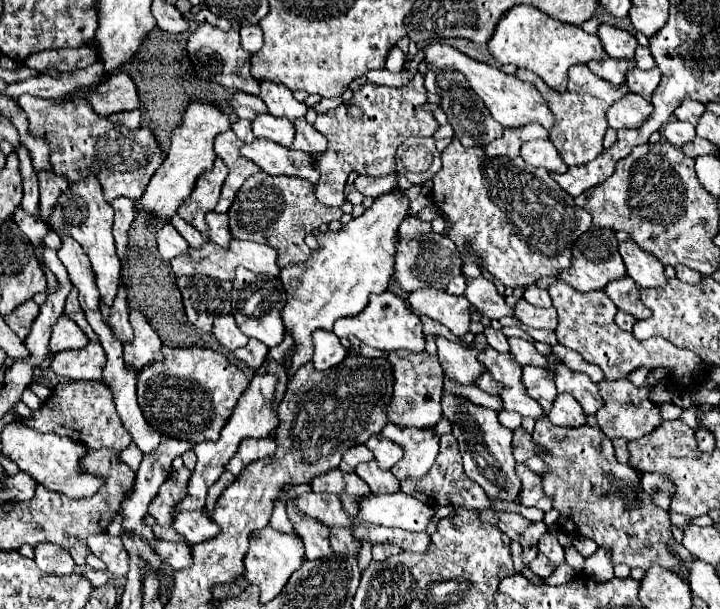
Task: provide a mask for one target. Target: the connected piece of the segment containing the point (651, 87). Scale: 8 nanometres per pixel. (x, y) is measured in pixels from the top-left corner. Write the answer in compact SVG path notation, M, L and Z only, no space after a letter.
M633 68L627 72L627 86L629 86L629 92L633 94L639 94L643 96L645 100L651 100L657 84L661 80L661 72L659 68L651 68L651 70L639 70L639 68Z

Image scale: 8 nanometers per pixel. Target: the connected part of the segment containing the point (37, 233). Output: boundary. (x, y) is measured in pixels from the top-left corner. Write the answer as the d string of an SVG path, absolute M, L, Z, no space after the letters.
M23 208L17 210L17 224L19 224L19 230L23 234L27 234L27 238L37 246L37 258L41 258L41 254L43 254L41 238L49 232L49 226L43 220L39 220L37 216L27 216L23 212Z

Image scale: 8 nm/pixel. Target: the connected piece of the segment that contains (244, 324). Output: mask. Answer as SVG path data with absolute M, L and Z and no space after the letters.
M239 268L237 278L233 280L233 290L235 290L235 306L233 306L233 316L239 322L239 328L243 334L261 340L265 346L273 348L283 342L285 336L285 324L281 318L281 310L287 302L285 288L277 276L267 276L267 274L255 274L249 270Z

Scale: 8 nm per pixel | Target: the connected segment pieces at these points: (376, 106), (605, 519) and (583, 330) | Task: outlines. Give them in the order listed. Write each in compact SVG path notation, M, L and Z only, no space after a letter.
M417 72L401 88L365 84L353 94L351 102L319 114L315 120L315 130L319 130L329 140L327 154L323 154L323 158L313 158L321 170L321 180L315 186L319 202L325 206L343 206L343 186L351 172L367 176L395 174L395 152L399 144L403 144L403 140L409 136L431 136L439 126L431 112L421 110L425 100L427 90L423 86L423 74Z
M543 418L535 424L533 440L549 452L541 456L551 466L551 472L543 476L543 490L553 498L555 508L561 512L557 524L559 528L563 528L563 532L575 538L591 538L597 542L597 546L611 548L613 564L625 562L631 568L639 566L647 570L653 564L659 564L667 570L681 572L683 564L673 558L671 548L683 558L693 558L691 554L687 554L687 550L683 550L679 542L675 542L667 510L655 506L645 492L639 494L639 508L635 508L633 512L625 510L627 500L623 500L621 490L615 488L609 478L605 478L605 472L613 472L615 478L631 482L631 488L639 486L639 474L629 464L621 466L621 462L615 460L613 444L599 426L585 424L579 428L559 428Z
M557 280L555 284L549 286L549 294L559 314L559 326L555 330L559 344L579 352L587 362L601 366L607 380L625 378L631 370L639 366L647 366L649 370L657 366L671 368L673 380L677 380L681 386L693 386L695 382L701 380L703 374L699 370L701 360L691 350L677 348L661 336L653 336L649 340L637 340L631 332L623 332L615 324L617 308L603 290L591 294L579 294L577 290L571 290L571 286L567 286L565 282Z

